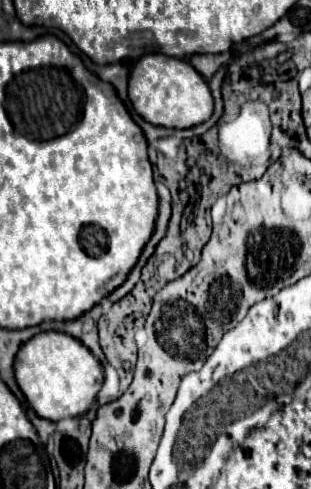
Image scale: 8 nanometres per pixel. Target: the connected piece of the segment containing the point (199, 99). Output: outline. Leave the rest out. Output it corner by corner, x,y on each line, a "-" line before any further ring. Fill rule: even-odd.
146,54
134,64
128,96
134,110
146,122
164,128
192,128
206,122
214,112
212,92
194,66
186,60
164,54

